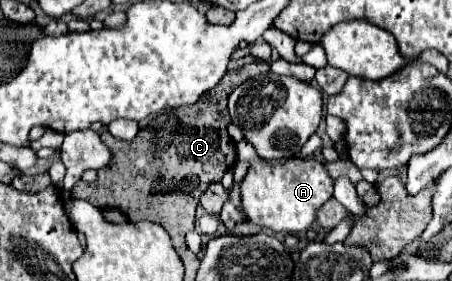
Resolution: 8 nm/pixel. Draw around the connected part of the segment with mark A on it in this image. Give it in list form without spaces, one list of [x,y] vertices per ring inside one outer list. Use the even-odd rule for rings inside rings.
[[[292,158],[278,168],[254,162],[242,180],[242,210],[250,222],[274,232],[302,232],[314,224],[318,208],[332,198],[332,190],[334,180],[318,160]]]

